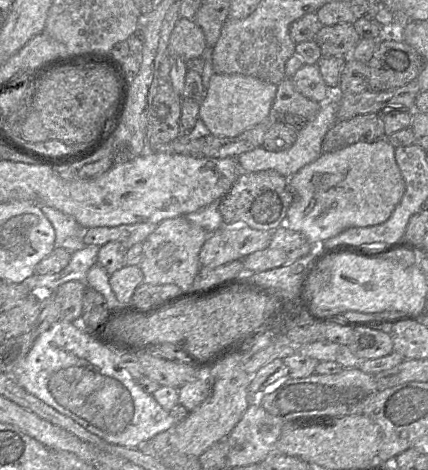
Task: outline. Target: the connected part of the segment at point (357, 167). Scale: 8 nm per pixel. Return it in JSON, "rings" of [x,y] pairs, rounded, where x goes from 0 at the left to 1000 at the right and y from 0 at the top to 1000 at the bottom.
{"rings":[[[904,294],[834,302],[752,326],[734,345],[675,379],[687,409],[664,479],[715,502],[731,523],[822,483],[874,481],[900,472],[946,409],[946,387],[923,340],[923,313]]]}

